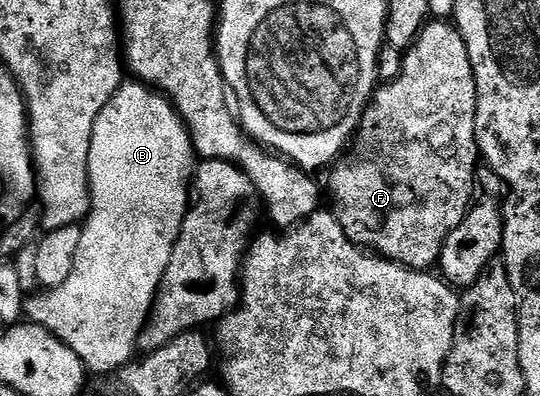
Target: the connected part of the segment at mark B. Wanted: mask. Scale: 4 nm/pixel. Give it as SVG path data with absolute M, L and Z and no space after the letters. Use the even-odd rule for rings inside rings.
M125 82L119 87L118 92L111 97L111 102L101 110L101 115L97 116L97 123L94 124L93 140L89 144L91 210L88 212L79 232L80 243L77 244L77 256L73 260L73 270L69 272L69 277L66 278L65 284L61 284L51 290L38 291L24 301L24 315L26 319L32 325L45 328L57 340L61 340L66 346L72 348L73 352L77 352L77 356L82 360L84 367L92 375L111 373L111 375L114 375L117 368L126 366L128 362L136 357L139 334L143 331L143 327L147 325L147 318L151 315L152 306L155 305L155 298L159 295L159 285L165 276L165 268L169 268L175 241L179 238L183 221L189 209L193 193L193 179L197 169L197 155L191 140L191 133L187 130L183 119L175 111L175 107L171 105L170 101L162 93L151 92L151 95L147 98L148 87L137 82L132 83ZM131 94L135 97L136 104L129 105L127 114L123 114L123 102L129 101ZM146 102L151 105L151 110L154 114L143 114L142 106Z

